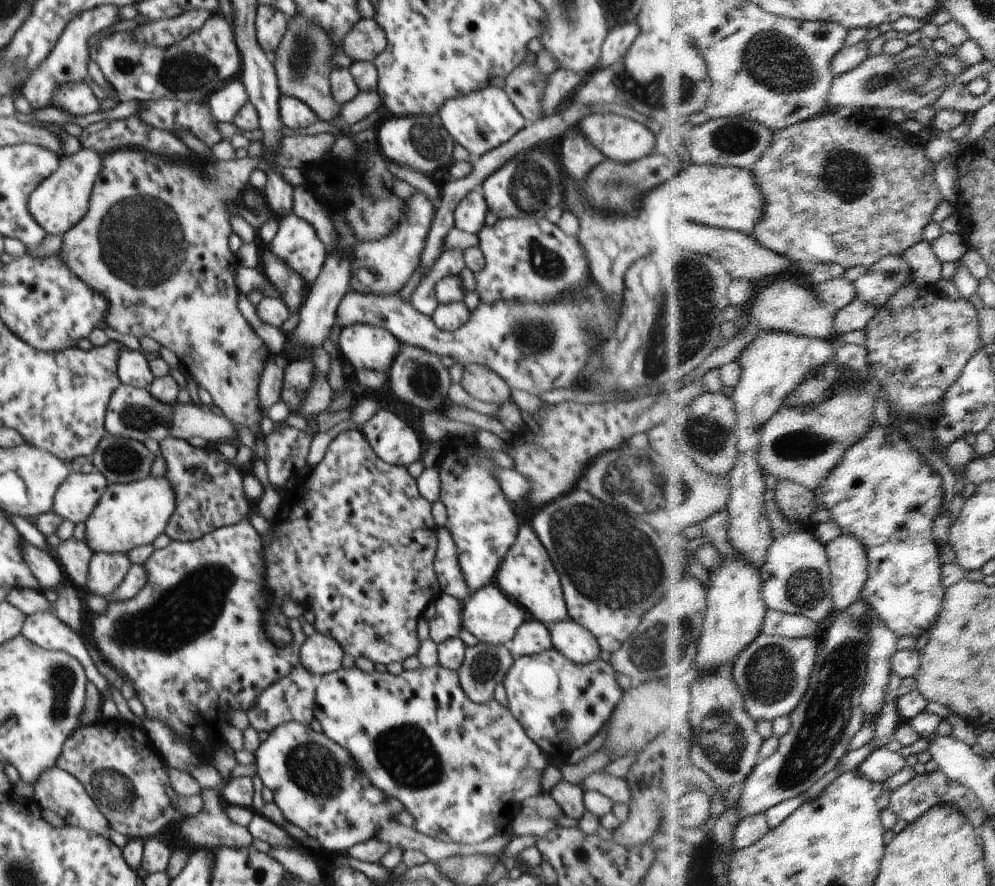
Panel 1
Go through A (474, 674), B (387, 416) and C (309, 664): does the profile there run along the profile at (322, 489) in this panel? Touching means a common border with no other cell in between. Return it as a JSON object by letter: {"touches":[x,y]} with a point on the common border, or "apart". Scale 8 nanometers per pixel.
{"A":"apart","B":{"touches":[375,452]},"C":{"touches":[332,638]}}

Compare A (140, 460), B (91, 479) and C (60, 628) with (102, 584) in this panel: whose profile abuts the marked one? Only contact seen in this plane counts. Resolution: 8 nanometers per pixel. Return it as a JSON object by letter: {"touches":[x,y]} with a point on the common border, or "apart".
{"A":"apart","B":"apart","C":"apart"}

